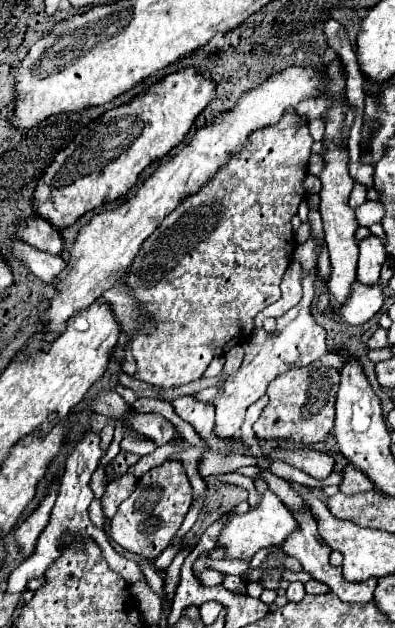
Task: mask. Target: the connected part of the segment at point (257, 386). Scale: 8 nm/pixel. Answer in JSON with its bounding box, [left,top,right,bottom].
[211,211,325,437]

